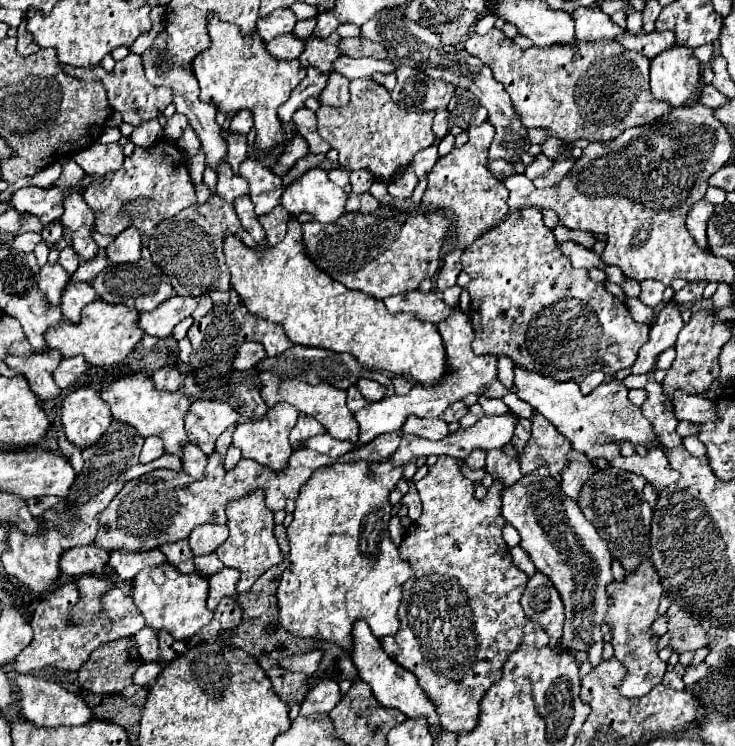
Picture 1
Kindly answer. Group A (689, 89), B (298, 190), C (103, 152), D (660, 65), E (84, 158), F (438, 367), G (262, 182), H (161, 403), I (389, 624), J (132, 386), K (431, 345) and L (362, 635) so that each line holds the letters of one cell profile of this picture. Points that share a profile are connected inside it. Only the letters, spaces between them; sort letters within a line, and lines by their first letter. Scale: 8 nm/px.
A D
B
C E
F K
G
H J
I
L

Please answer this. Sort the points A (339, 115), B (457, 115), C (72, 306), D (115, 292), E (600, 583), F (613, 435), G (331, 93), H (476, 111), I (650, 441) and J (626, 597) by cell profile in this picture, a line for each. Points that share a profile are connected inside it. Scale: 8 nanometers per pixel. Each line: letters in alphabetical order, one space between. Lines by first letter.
A
B H
C
D
E
F I
G
J

